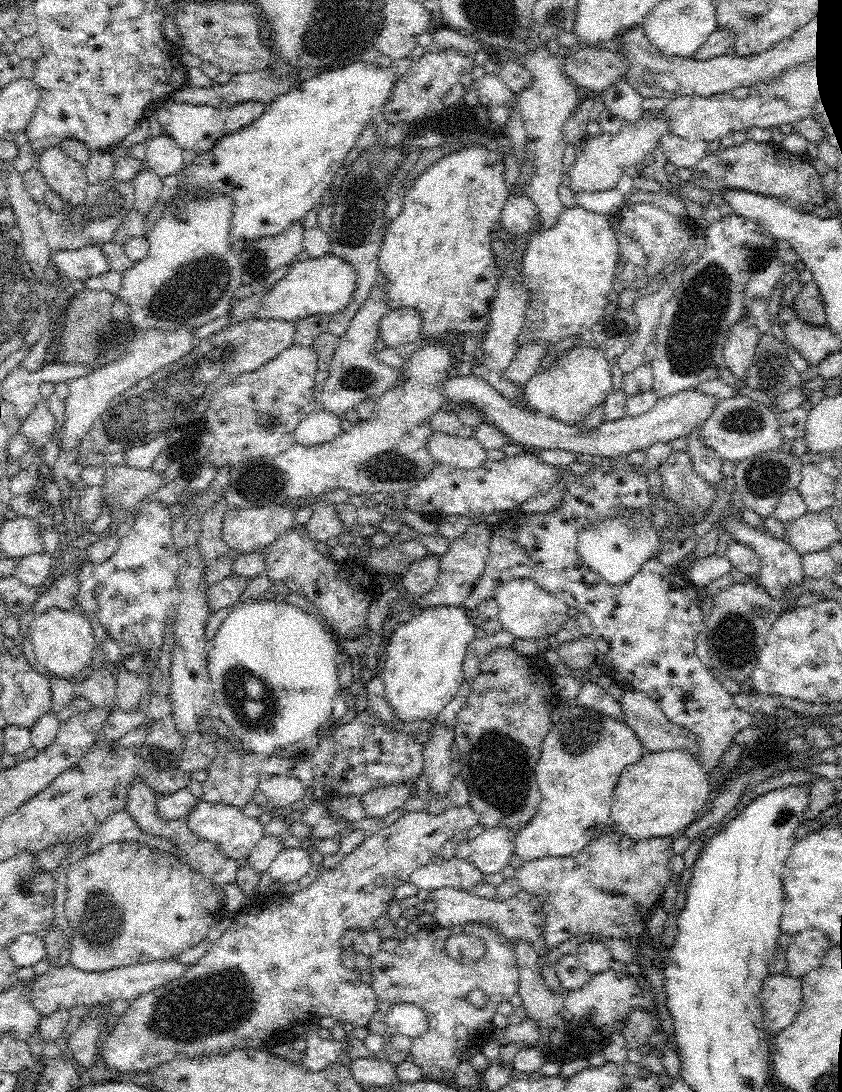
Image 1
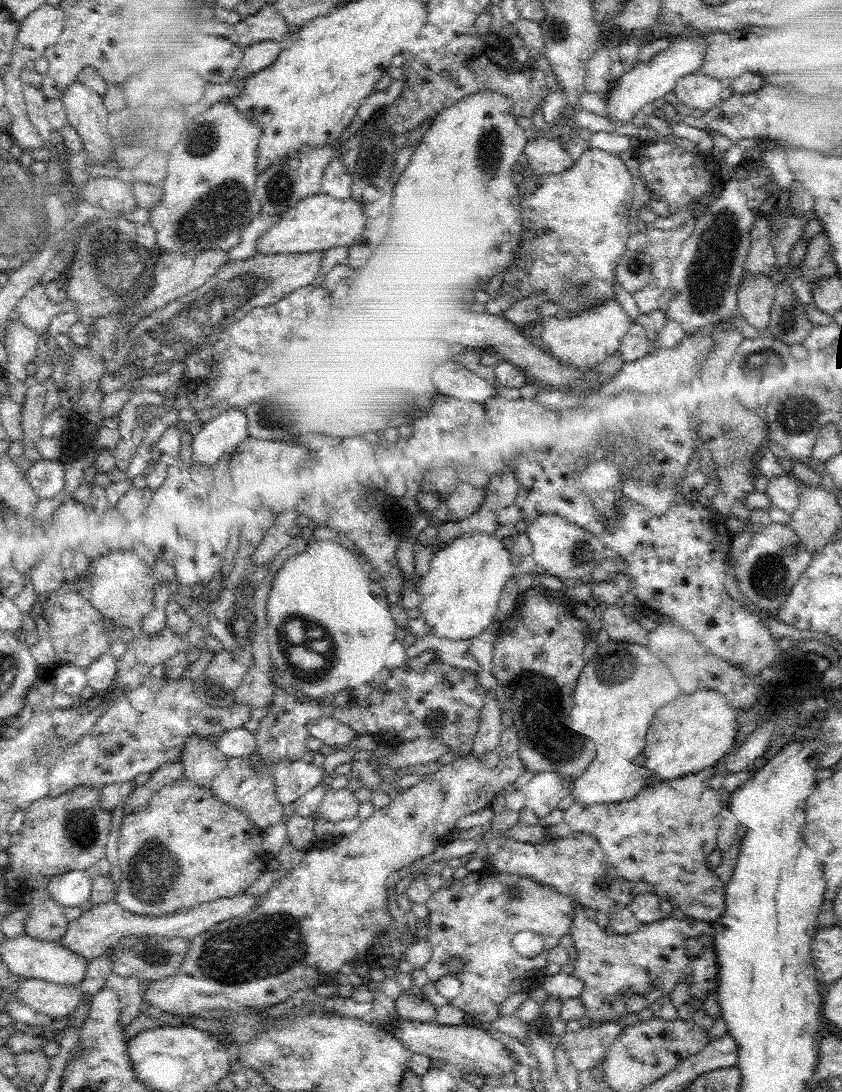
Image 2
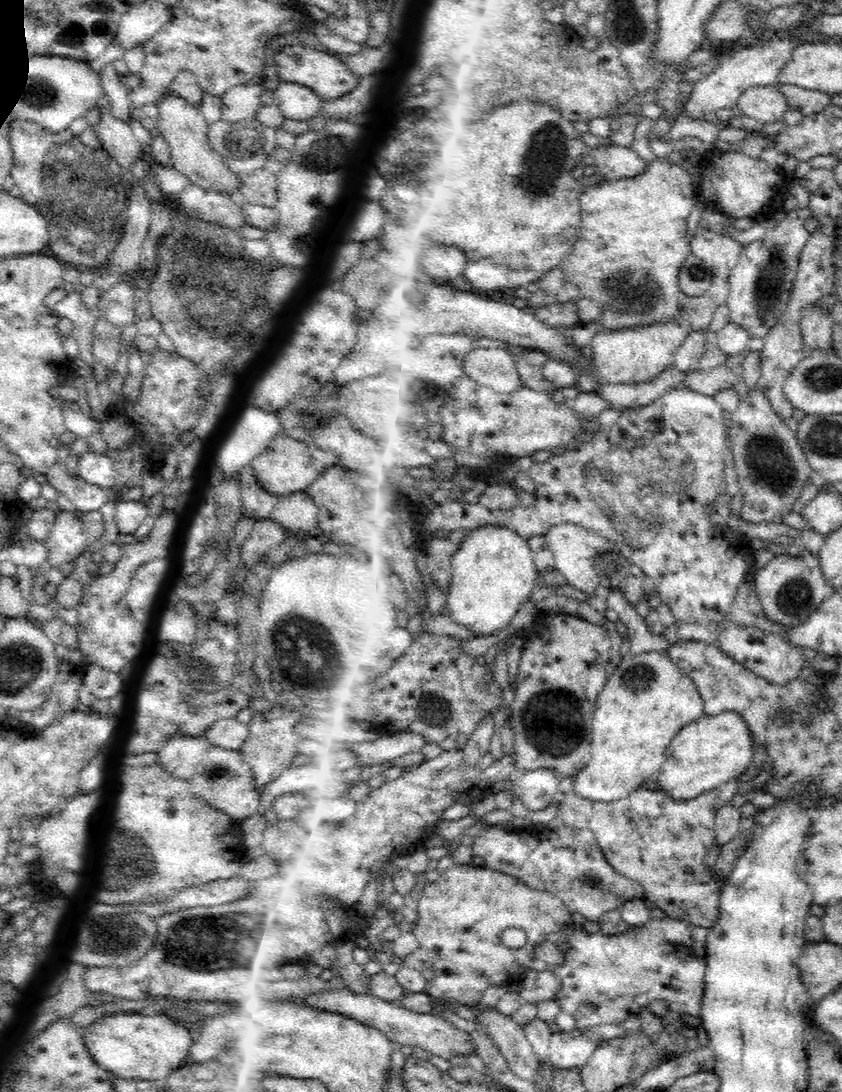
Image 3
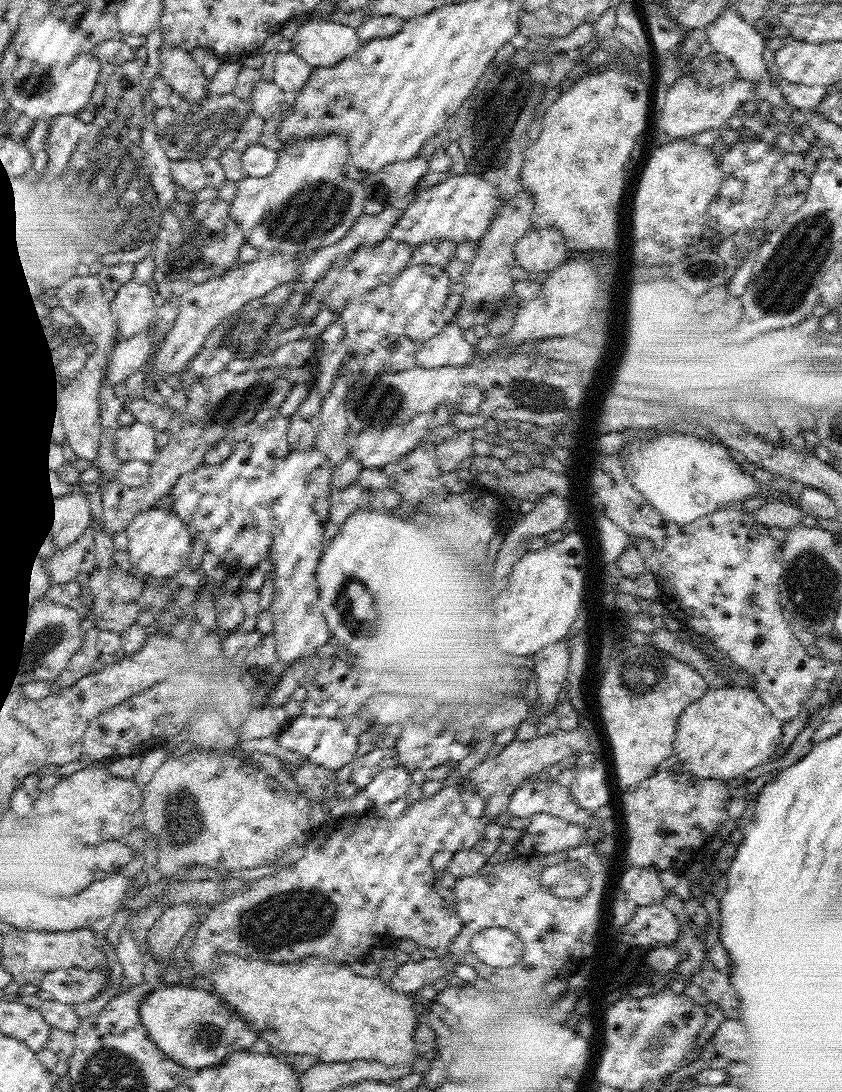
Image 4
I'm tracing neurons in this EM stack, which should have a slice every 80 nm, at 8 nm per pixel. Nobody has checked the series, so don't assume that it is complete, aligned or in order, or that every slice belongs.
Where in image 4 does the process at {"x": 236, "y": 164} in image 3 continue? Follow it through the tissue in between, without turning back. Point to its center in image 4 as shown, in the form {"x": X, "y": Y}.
{"x": 200, "y": 136}

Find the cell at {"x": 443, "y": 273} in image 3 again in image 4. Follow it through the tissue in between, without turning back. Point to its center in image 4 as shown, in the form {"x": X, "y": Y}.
{"x": 540, "y": 251}

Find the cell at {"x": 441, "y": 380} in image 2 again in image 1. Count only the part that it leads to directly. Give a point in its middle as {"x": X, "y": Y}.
{"x": 463, "y": 454}

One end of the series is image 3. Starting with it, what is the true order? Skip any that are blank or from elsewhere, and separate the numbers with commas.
3, 2, 1, 4

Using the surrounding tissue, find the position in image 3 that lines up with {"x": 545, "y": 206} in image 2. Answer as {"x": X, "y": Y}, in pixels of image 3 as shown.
{"x": 602, "y": 209}

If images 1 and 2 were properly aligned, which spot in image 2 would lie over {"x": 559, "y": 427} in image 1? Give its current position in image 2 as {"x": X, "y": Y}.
{"x": 575, "y": 366}

